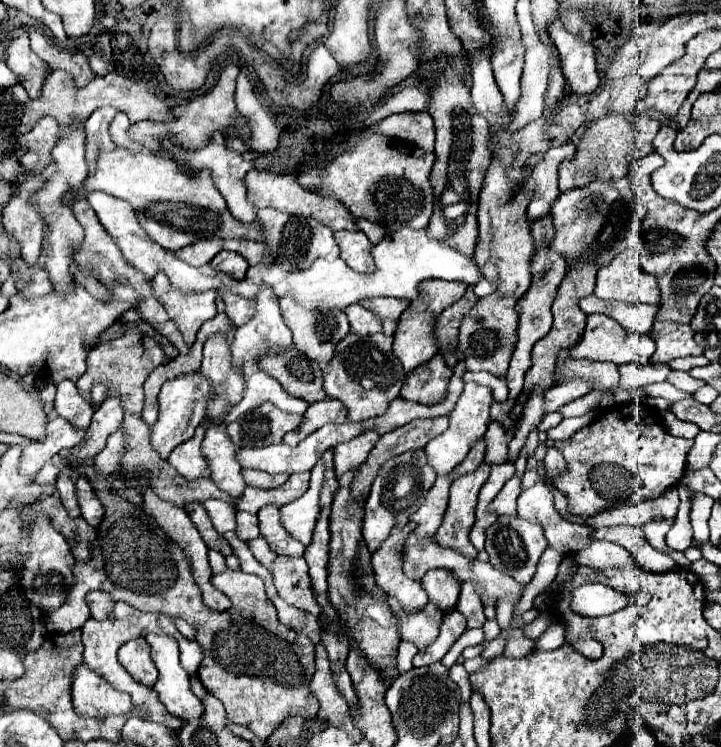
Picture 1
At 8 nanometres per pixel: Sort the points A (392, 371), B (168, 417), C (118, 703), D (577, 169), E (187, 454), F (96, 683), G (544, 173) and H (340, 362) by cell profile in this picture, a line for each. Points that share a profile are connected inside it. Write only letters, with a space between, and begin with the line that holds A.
A H
B
C F
D
E
G

